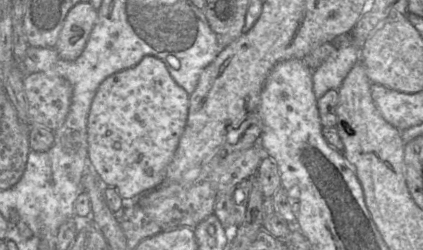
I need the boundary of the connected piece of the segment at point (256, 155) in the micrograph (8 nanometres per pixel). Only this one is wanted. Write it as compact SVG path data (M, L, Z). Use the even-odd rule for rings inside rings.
M260 144L226 155L211 173L211 184L219 193L234 194L236 186L257 173L264 155Z

